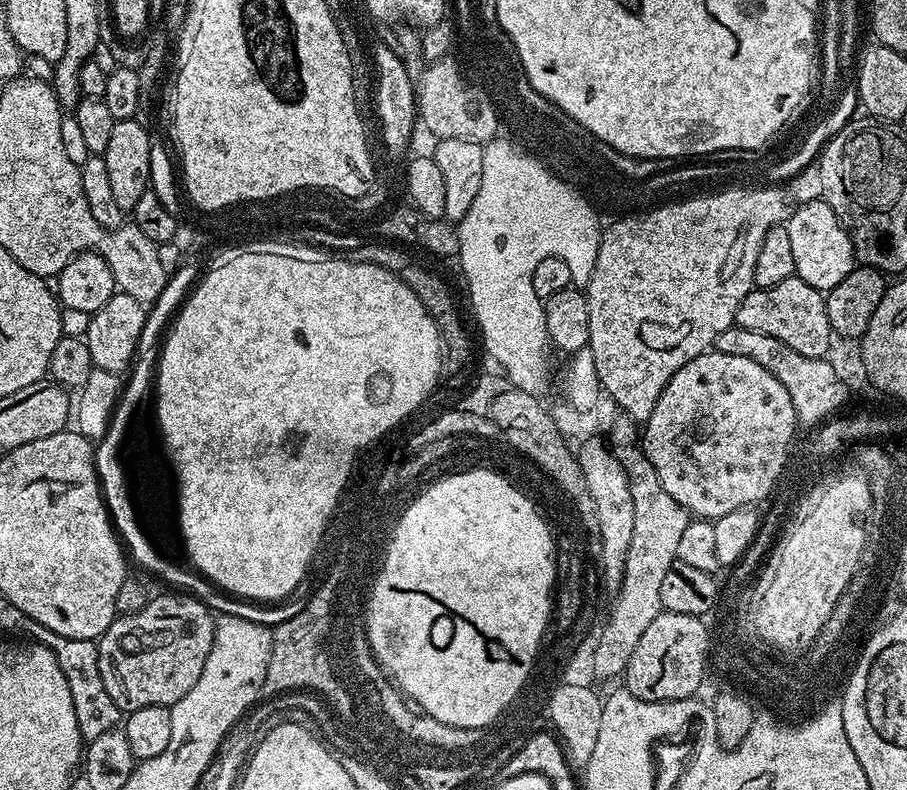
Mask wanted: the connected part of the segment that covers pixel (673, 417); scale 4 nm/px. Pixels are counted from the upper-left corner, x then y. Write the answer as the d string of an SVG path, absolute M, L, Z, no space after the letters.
M709 350L703 352L701 356L695 356L690 362L686 362L686 366L682 366L682 370L678 370L672 375L670 382L666 382L658 402L654 402L654 410L650 418L643 425L642 447L648 461L652 463L654 474L662 482L666 494L670 494L670 498L674 498L674 502L678 502L693 517L714 522L722 518L722 514L728 514L730 510L756 506L759 500L766 499L775 490L776 479L783 474L784 467L788 464L788 451L792 448L792 439L795 438L796 431L798 431L798 425L794 414L794 404L790 402L790 394L786 394L786 386L782 386L782 382L778 382L778 378L770 374L770 370L758 366L758 362L750 358L737 358L735 354L722 354Z

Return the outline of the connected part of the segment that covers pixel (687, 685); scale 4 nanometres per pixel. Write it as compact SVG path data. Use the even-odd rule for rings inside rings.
M661 610L658 618L654 618L642 634L634 654L630 654L630 662L622 677L623 687L634 694L634 698L642 698L646 702L695 697L704 680L704 667L708 668L710 664L710 641L704 623L698 616Z

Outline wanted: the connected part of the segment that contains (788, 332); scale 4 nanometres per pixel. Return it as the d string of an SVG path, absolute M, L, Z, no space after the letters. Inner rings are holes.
M798 275L778 282L778 286L753 287L738 306L735 327L770 334L770 338L786 342L790 350L798 350L798 354L806 354L806 358L815 360L827 357L828 347L834 341L830 318L826 314L825 293L810 286L810 282L802 282Z

